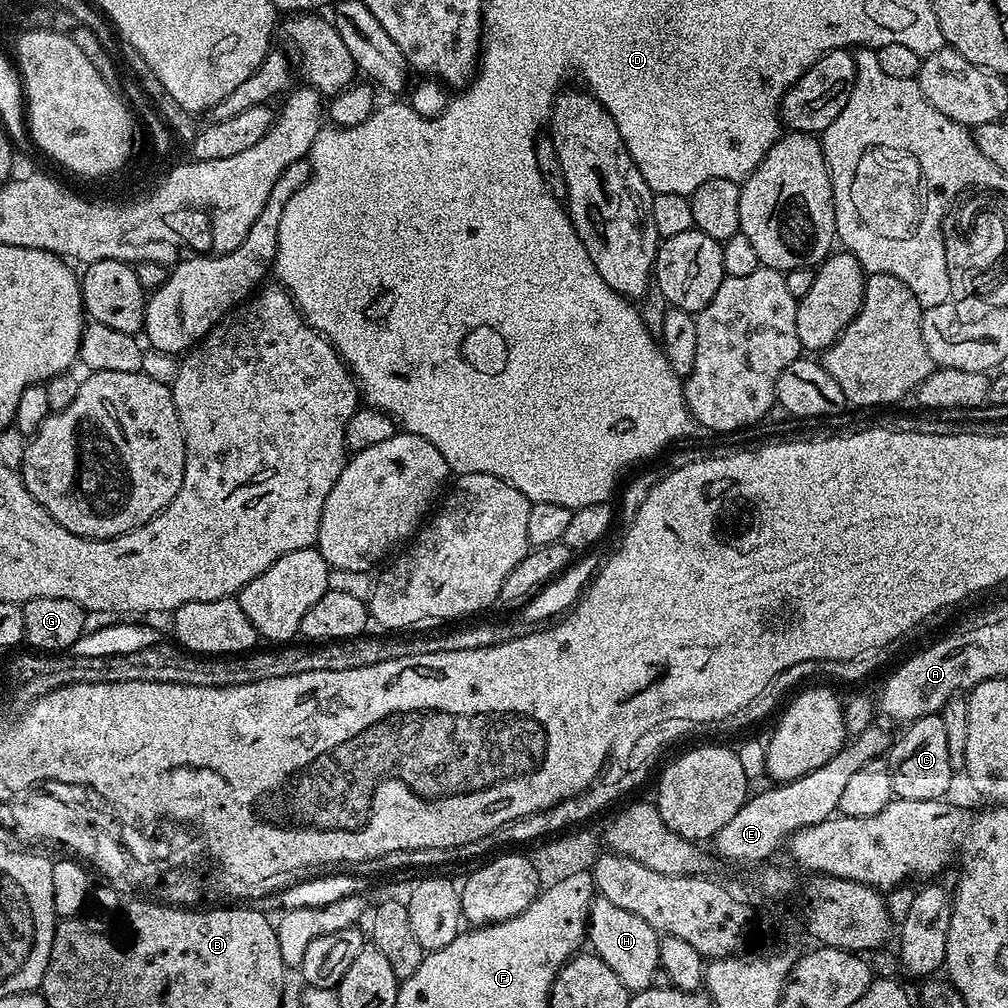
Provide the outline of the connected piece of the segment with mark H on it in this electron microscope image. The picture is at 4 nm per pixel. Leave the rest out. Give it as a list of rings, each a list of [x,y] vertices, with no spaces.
[[[597,895],[588,908],[586,940],[589,945],[592,943],[591,951],[595,956],[602,958],[602,962],[606,962],[606,966],[618,974],[618,982],[622,982],[629,993],[635,994],[652,987],[656,973],[661,971],[661,933],[652,928],[650,922],[638,918],[638,914],[621,910],[602,895]]]

